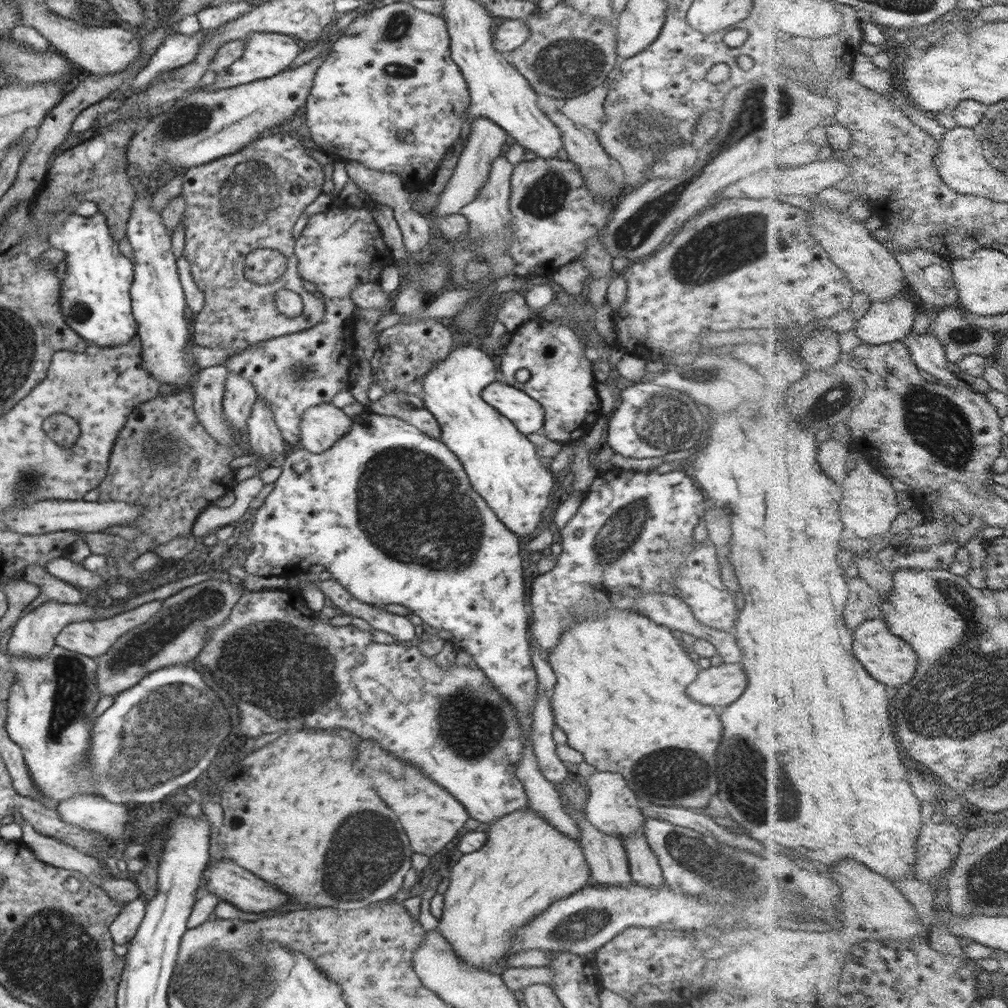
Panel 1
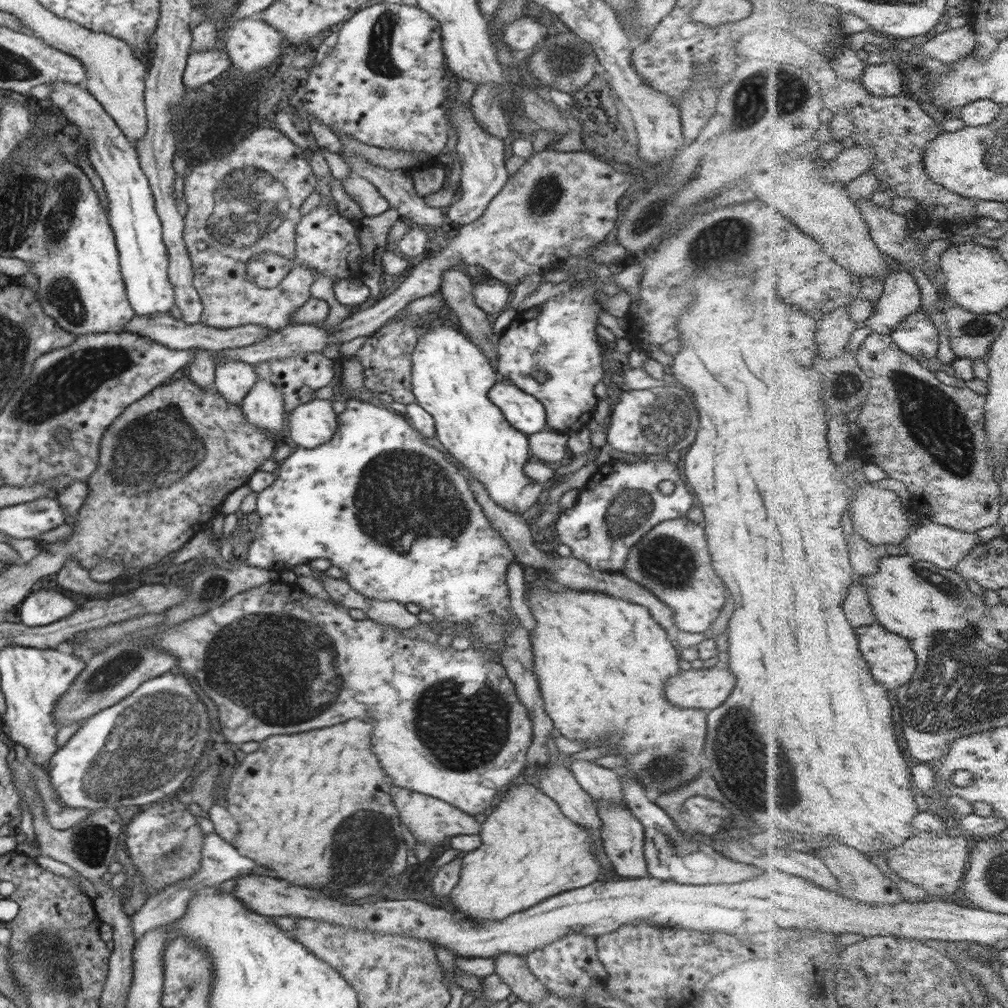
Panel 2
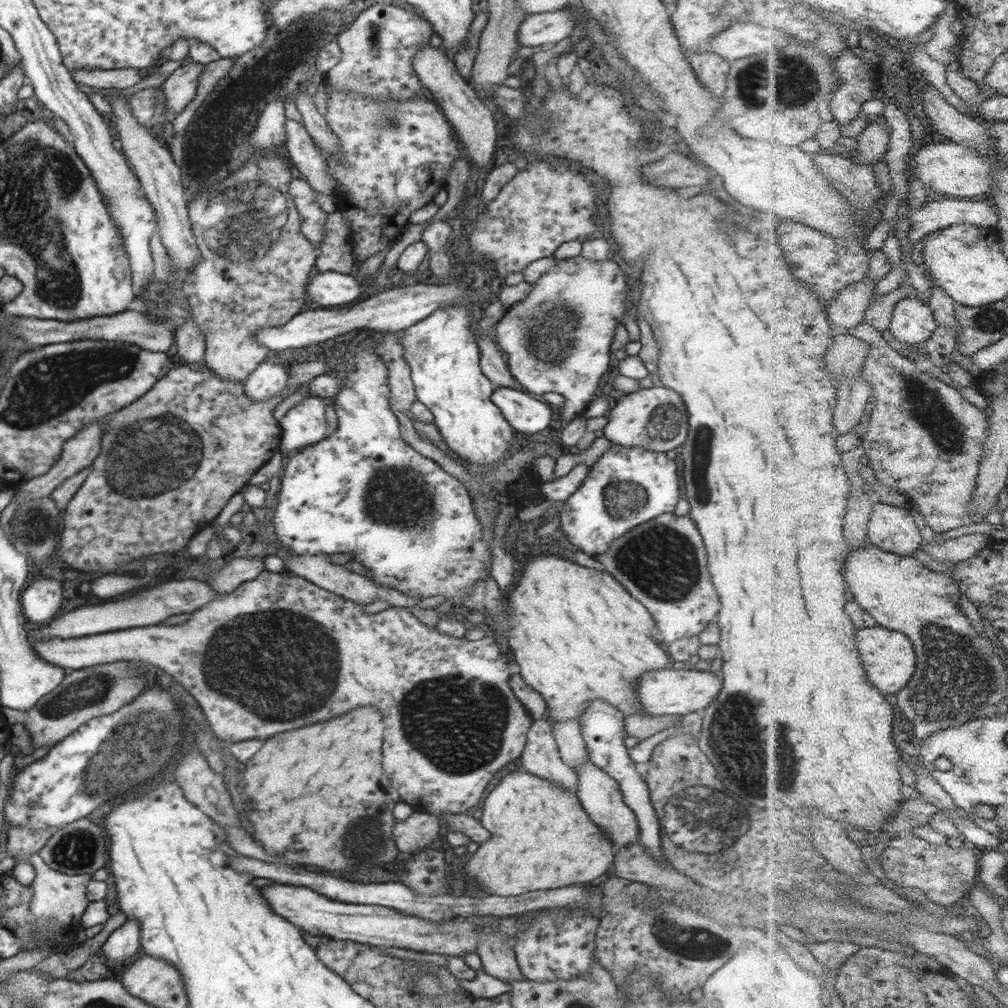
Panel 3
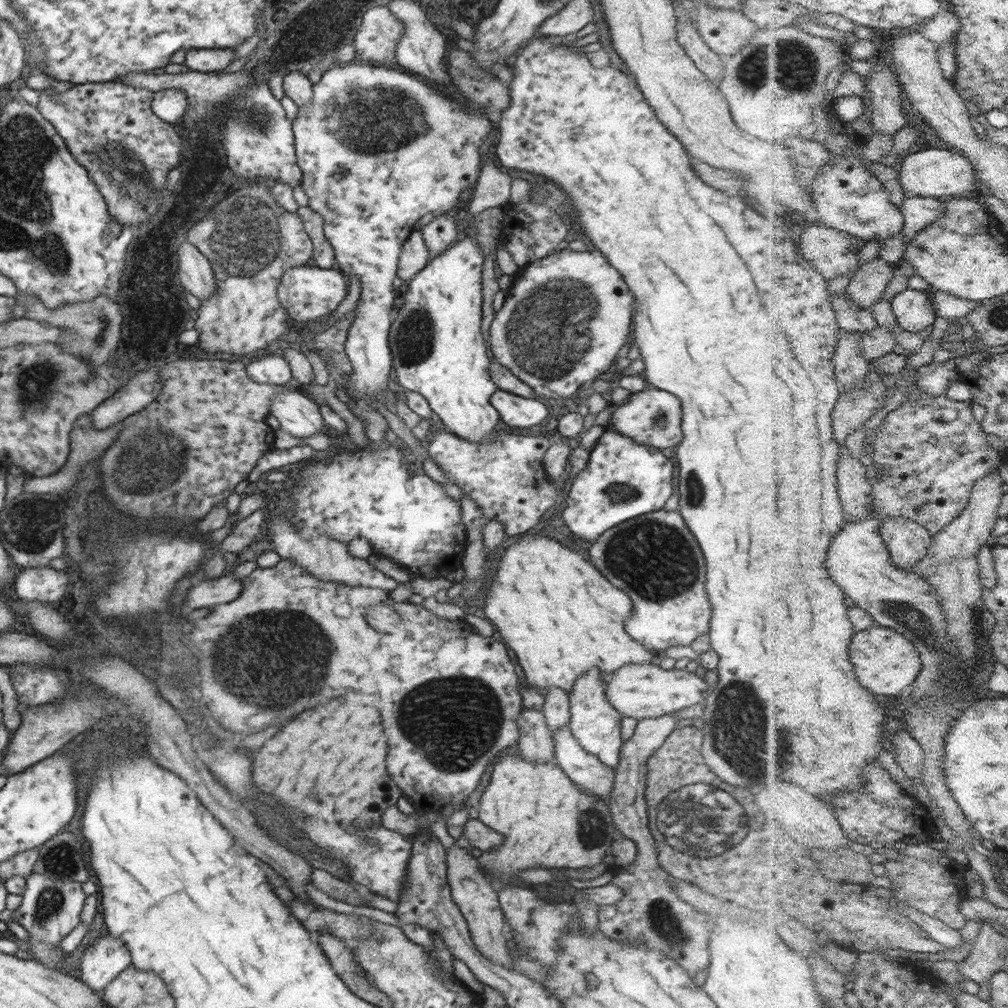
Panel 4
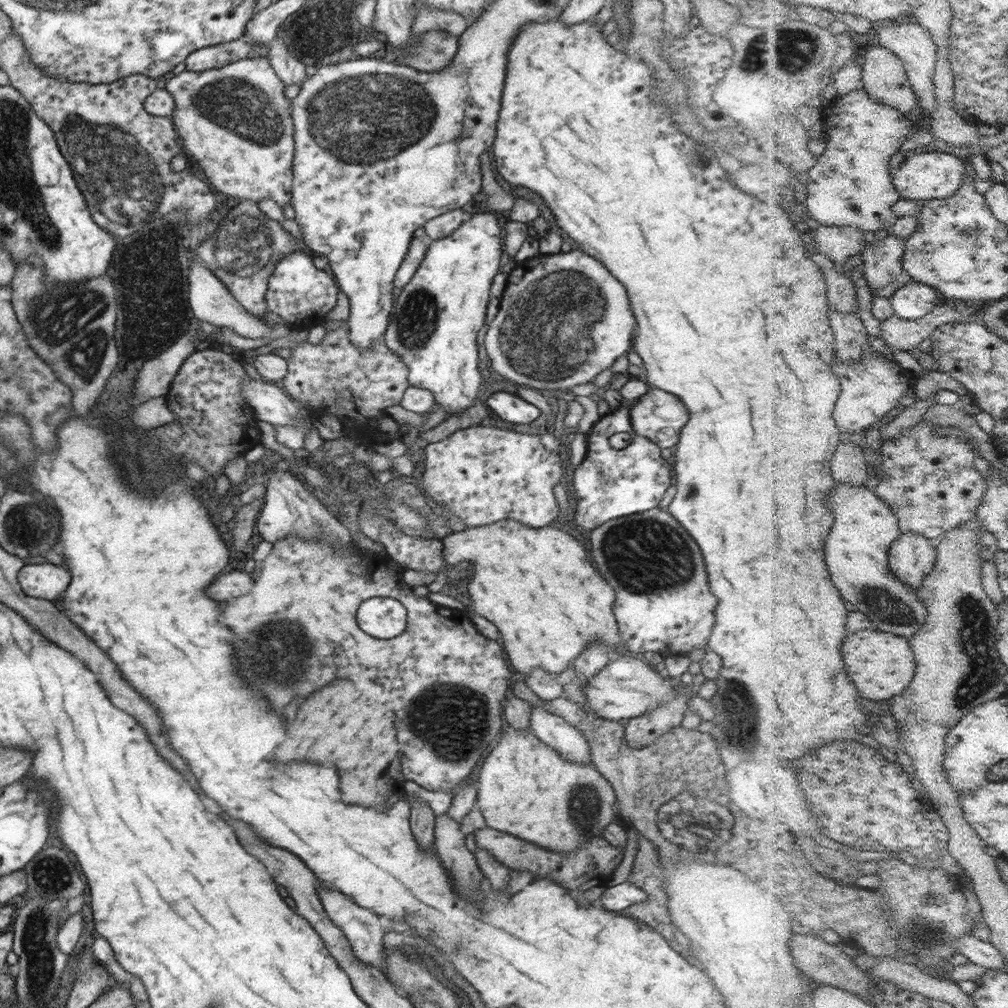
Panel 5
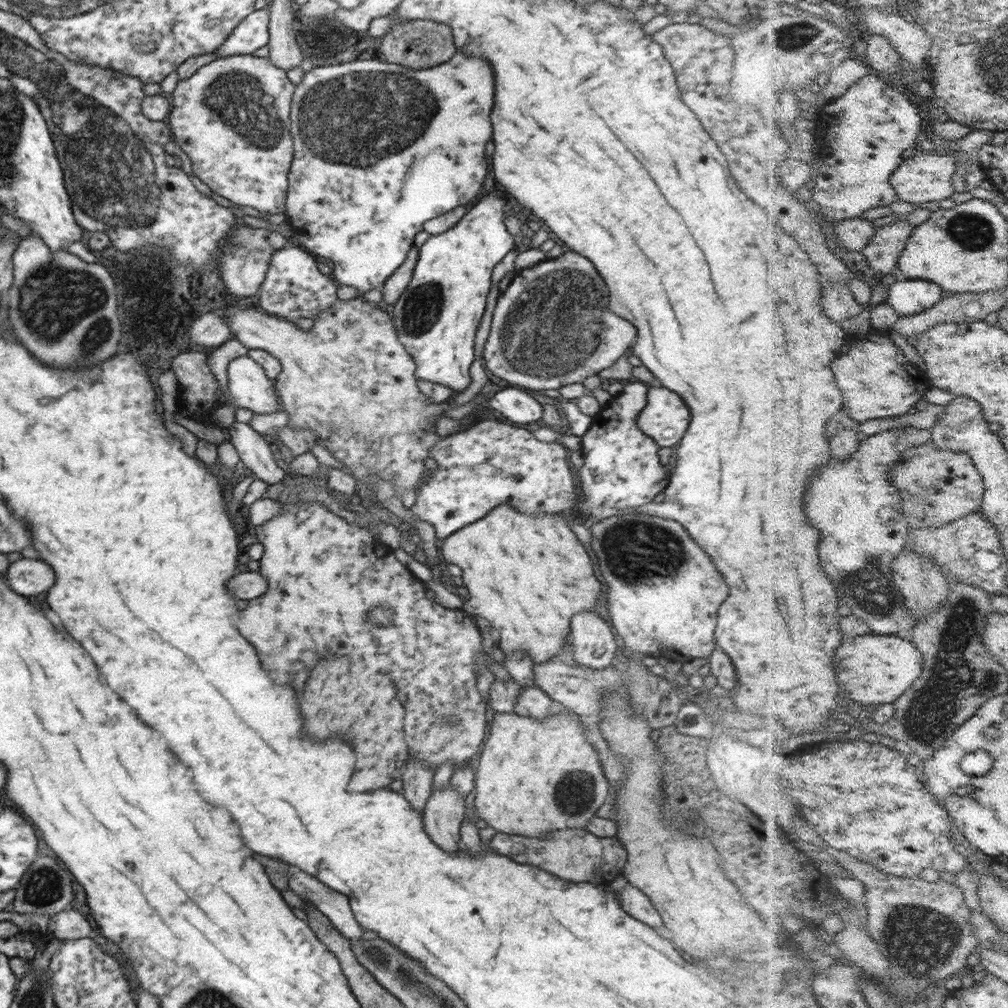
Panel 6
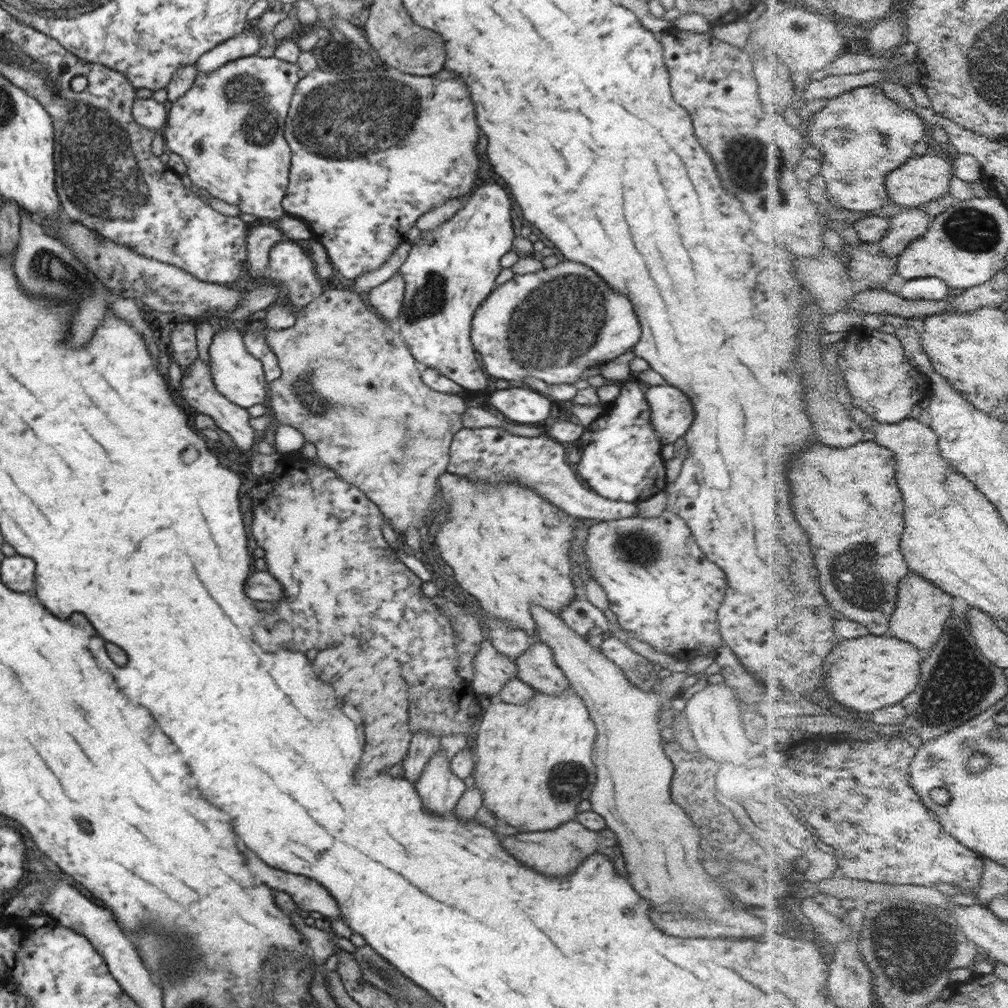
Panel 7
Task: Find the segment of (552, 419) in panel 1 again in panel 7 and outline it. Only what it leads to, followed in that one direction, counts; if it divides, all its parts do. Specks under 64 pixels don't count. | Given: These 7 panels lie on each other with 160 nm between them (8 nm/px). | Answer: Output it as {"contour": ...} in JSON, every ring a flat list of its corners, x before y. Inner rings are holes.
{"contour":[[566,259,548,269,514,275,500,287,496,286,473,314,471,341,482,356,483,370,490,378,502,380,522,380,533,376,546,384,582,385,582,378,587,376,589,367,613,361,620,354,632,350,641,337,641,327,630,299,610,288,594,270]]}

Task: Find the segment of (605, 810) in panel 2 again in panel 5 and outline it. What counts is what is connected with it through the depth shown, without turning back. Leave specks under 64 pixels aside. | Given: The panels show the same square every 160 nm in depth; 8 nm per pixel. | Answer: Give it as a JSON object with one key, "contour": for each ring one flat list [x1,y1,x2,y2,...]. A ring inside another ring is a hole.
{"contour":[[534,705,529,721,530,731,567,761,593,765,587,739,561,716,548,712,542,705]]}

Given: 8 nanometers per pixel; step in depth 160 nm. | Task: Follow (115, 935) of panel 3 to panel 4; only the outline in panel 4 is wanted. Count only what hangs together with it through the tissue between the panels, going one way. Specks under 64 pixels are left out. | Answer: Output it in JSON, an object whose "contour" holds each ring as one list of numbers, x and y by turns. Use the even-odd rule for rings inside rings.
{"contour":[[112,935,85,947,80,979,95,992,103,991,115,976,131,965,131,954,126,943]]}

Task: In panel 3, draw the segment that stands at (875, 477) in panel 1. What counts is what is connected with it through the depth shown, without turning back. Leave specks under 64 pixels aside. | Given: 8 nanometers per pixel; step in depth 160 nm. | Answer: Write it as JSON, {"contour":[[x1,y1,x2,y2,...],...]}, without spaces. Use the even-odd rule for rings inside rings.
{"contour":[[878,500,870,521,869,536,870,542,903,557,913,557,924,544,920,526,906,507,884,504]]}

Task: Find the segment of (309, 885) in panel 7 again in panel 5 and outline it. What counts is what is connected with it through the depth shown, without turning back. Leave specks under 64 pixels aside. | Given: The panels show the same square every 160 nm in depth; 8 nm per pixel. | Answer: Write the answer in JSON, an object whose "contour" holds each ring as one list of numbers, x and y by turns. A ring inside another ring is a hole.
{"contour":[[317,888,317,894,330,920,346,936,355,957,373,967,378,967,380,970,385,969,382,967,384,959,383,938,387,933,384,920,373,911,361,908,351,898,346,898,346,895,339,891,330,892,330,890,324,890,324,888]]}

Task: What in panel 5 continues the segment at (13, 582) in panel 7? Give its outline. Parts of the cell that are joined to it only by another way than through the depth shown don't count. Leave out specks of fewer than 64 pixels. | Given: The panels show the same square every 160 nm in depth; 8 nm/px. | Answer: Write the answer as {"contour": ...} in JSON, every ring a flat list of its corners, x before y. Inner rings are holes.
{"contour":[[53,563,25,564,18,573,21,589,30,596,56,602,70,584,70,574]]}

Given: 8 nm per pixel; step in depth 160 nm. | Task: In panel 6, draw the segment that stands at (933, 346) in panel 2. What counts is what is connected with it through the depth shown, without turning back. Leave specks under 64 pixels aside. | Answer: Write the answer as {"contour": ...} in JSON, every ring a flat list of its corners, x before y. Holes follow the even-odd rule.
{"contour":[[910,279,890,286,888,302,901,316,917,315,937,306,944,299,945,288,931,280]]}

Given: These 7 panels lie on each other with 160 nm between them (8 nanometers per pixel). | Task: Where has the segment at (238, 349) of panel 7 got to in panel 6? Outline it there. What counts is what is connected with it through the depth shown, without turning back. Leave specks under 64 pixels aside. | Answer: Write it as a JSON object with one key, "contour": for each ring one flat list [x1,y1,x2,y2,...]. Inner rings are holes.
{"contour":[[248,355,233,358,227,367,228,392,234,407,245,408,255,414,276,414,281,410,274,381]]}

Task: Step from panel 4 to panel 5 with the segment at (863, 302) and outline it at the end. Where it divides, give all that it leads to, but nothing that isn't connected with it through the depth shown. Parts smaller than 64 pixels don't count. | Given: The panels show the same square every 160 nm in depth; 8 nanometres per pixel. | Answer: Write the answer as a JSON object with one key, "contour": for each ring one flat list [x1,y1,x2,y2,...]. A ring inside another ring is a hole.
{"contour":[[894,233,881,241,870,241,863,253,863,267,864,276,874,296,878,289,891,285,892,280,904,272,906,251,907,241]]}

